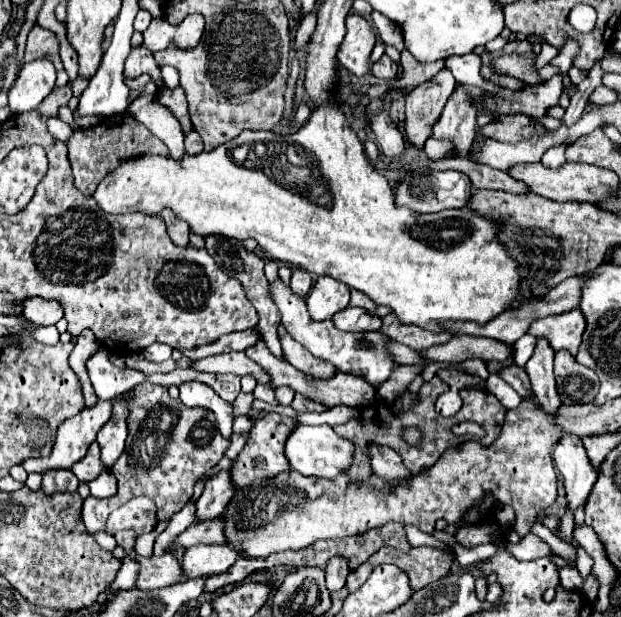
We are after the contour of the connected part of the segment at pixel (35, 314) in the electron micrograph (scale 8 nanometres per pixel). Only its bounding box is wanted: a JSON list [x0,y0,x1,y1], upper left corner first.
[22,298,62,326]

